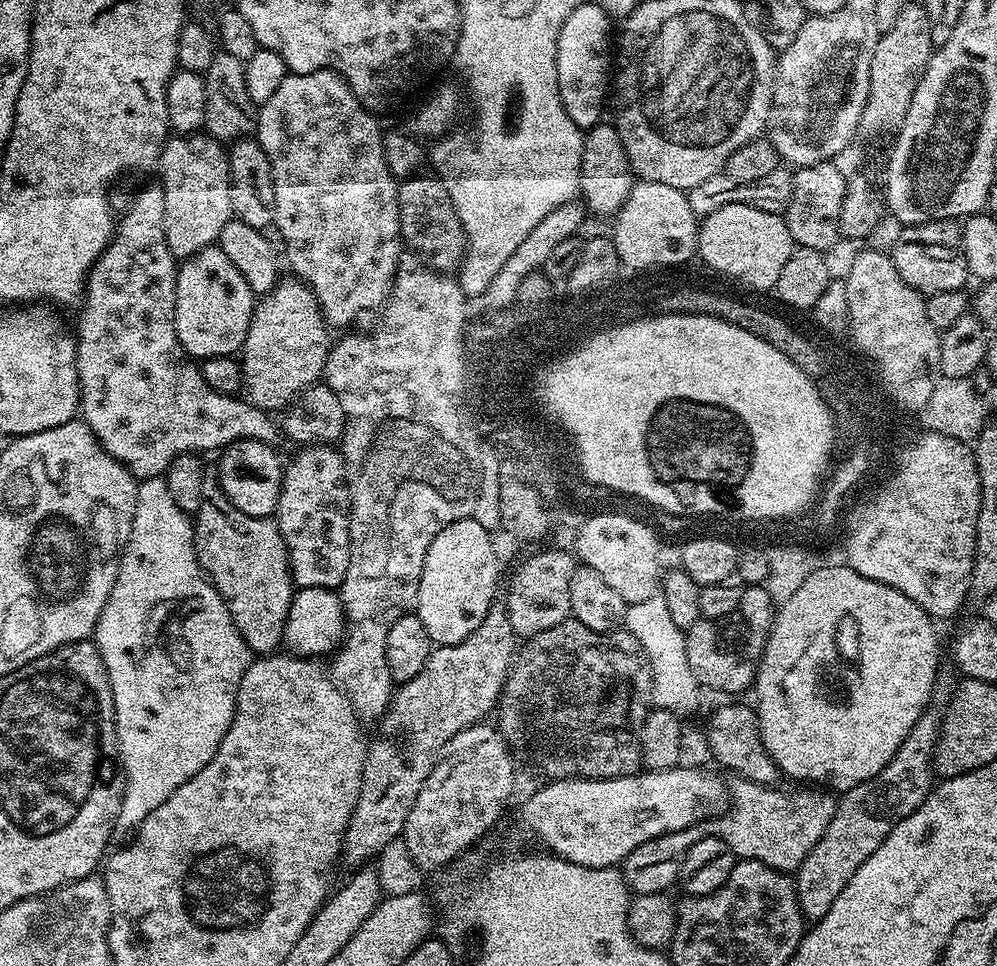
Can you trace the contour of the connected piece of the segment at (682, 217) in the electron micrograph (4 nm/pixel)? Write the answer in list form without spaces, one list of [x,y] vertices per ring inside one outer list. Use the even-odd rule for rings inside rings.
[[[640,180],[633,183],[626,202],[614,217],[616,229],[610,232],[613,242],[618,246],[620,263],[628,268],[672,268],[684,264],[698,252],[698,217],[690,210],[690,202],[685,189],[662,186],[662,182]]]

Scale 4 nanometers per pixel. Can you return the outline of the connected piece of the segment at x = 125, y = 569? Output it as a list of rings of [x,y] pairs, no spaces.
[[[151,476],[148,480],[140,480],[137,483],[134,522],[130,526],[128,539],[122,544],[118,574],[114,586],[110,590],[110,598],[106,598],[106,606],[102,606],[102,614],[96,623],[94,643],[96,649],[102,654],[102,662],[106,666],[106,674],[110,678],[110,690],[114,702],[116,741],[120,751],[124,786],[122,810],[118,810],[115,831],[115,835],[120,837],[126,835],[128,831],[129,835],[154,810],[158,810],[158,806],[162,806],[166,802],[166,798],[170,798],[170,794],[174,794],[174,790],[178,790],[178,786],[182,786],[182,782],[194,778],[198,774],[198,770],[202,770],[212,761],[236,713],[236,695],[242,674],[246,674],[246,670],[252,665],[254,659],[252,649],[246,646],[242,634],[238,634],[238,630],[230,618],[230,610],[224,605],[224,599],[217,594],[216,587],[205,579],[205,574],[200,569],[200,563],[196,557],[196,530],[193,517],[189,513],[178,510],[163,476]]]

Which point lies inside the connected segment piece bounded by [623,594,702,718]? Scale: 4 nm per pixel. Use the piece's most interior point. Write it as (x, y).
(674, 688)

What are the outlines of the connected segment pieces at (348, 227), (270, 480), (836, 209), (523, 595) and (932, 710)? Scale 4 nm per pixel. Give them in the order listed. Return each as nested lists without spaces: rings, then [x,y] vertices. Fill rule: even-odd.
[[[327,70],[322,72],[311,72],[310,74],[290,74],[282,82],[282,86],[278,86],[278,90],[268,99],[265,104],[259,105],[256,113],[256,130],[254,133],[254,139],[260,144],[262,150],[266,152],[266,156],[269,158],[270,166],[273,172],[273,184],[274,184],[274,228],[280,231],[280,236],[284,239],[284,248],[282,244],[282,252],[286,257],[286,264],[292,267],[291,275],[297,280],[303,280],[307,284],[308,289],[314,294],[314,298],[318,298],[318,306],[322,310],[325,322],[328,323],[329,329],[336,330],[336,328],[344,328],[340,330],[348,330],[352,323],[359,318],[363,312],[372,312],[375,310],[383,309],[387,299],[392,294],[392,283],[396,277],[396,268],[400,265],[400,257],[402,255],[402,237],[400,234],[400,215],[398,214],[398,202],[396,201],[396,193],[398,191],[397,177],[393,176],[392,171],[388,169],[388,163],[386,162],[386,154],[384,153],[384,132],[375,115],[369,112],[368,109],[363,108],[358,102],[358,98],[350,90],[350,86],[344,81],[344,77],[338,75],[336,72],[329,72]]]
[[[239,440],[219,453],[220,465],[216,468],[217,474],[215,473],[219,486],[224,491],[224,497],[235,508],[242,510],[242,514],[262,518],[271,517],[275,513],[285,469],[282,460],[280,464],[280,456],[276,450],[273,445],[264,444],[261,440]]]
[[[829,162],[795,169],[794,194],[790,198],[787,212],[783,213],[793,245],[827,253],[828,248],[834,247],[836,240],[841,239],[842,200],[846,198],[848,176],[838,165],[839,163]]]
[[[556,548],[549,552],[536,552],[529,560],[524,560],[517,566],[516,573],[508,584],[509,601],[506,604],[510,626],[516,631],[517,637],[533,636],[569,619],[570,578],[577,566],[571,551],[559,552]]]
[[[941,663],[936,669],[932,696],[928,700],[928,707],[914,722],[914,730],[906,734],[906,742],[898,746],[898,754],[874,778],[866,778],[866,782],[858,782],[858,786],[849,788],[836,801],[836,813],[826,826],[822,838],[806,854],[799,868],[794,873],[796,893],[800,910],[805,921],[815,922],[823,918],[826,910],[834,906],[838,894],[846,887],[846,882],[854,878],[858,866],[886,842],[890,830],[902,822],[928,797],[934,787],[934,757],[936,754],[936,740],[940,737],[940,727],[944,721],[944,709],[950,706],[954,698],[954,690],[958,683],[958,673],[951,663]]]

